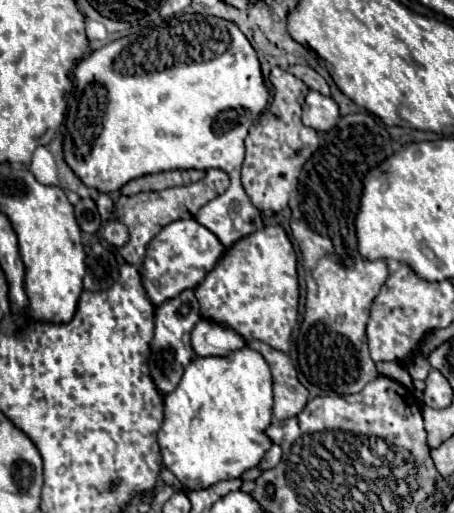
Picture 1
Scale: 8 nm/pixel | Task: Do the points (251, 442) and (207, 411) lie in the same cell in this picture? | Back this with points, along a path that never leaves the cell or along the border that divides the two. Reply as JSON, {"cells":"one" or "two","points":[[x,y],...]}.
{"cells":"one","points":[[227,428]]}

